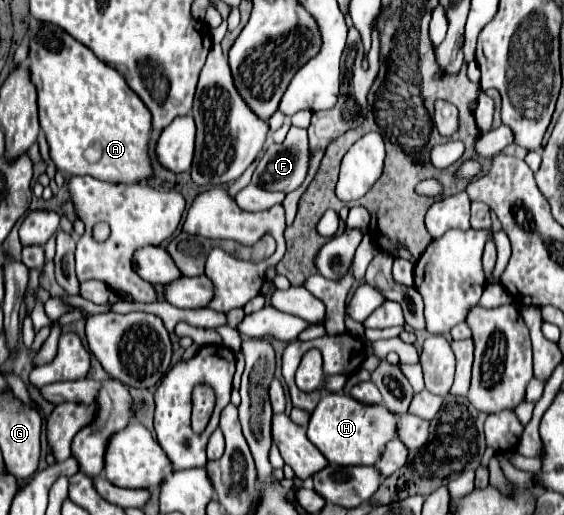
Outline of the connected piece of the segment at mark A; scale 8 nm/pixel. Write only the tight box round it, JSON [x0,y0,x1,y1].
[29,20,155,184]

